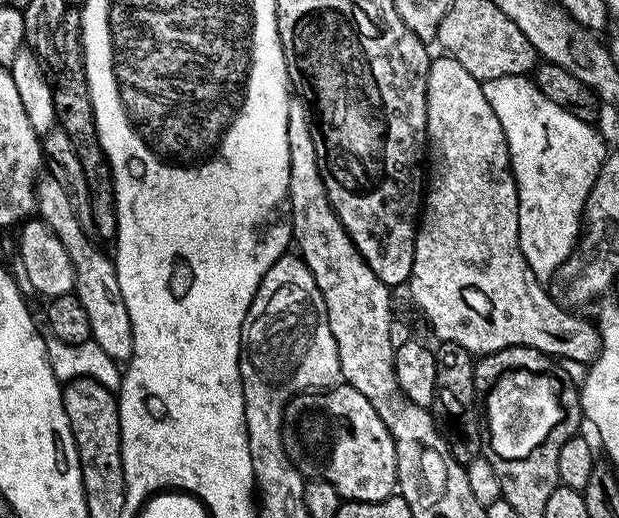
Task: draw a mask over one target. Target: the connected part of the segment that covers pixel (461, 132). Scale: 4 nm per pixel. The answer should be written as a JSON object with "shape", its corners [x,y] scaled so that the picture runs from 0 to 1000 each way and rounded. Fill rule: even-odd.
{"shape":[[[709,108],[693,116],[688,145],[688,371],[658,564],[666,564],[667,585],[711,658],[740,662],[759,683],[780,685],[842,666],[884,681],[893,693],[932,697],[939,708],[948,708],[969,687],[969,639],[961,618],[935,612],[935,602],[919,600],[887,560],[884,566],[880,544],[863,531],[843,492],[837,461],[840,386],[811,237],[805,237],[798,207],[785,193],[779,158],[766,153],[740,114]]]}

